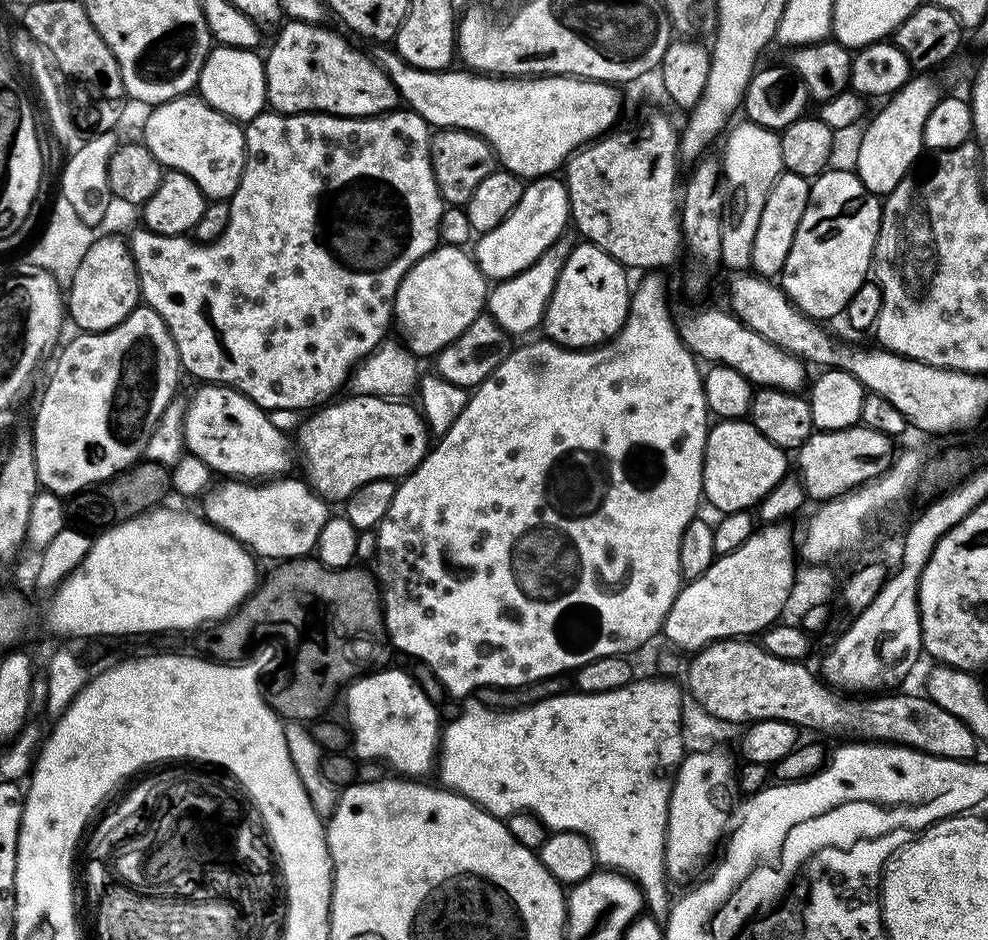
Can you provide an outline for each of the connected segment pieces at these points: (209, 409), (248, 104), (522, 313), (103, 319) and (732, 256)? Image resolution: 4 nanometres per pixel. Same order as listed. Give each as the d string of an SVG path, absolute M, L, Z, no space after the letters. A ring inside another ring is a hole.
M209 383L204 392L204 416L208 419L205 428L183 429L183 443L193 456L202 456L209 469L216 468L220 474L231 474L233 477L247 480L266 480L279 477L290 466L288 442L283 432L267 417L267 411L236 389L219 384Z
M213 47L200 71L199 99L233 122L252 120L268 104L264 61L251 48Z
M572 226L567 227L564 233L555 240L552 246L546 248L544 254L529 269L513 278L497 283L487 293L487 311L498 321L505 333L509 335L524 334L541 325L558 274L579 240L580 235L577 229Z
M116 236L96 238L86 254L81 258L81 264L70 277L72 289L66 292L66 312L77 324L77 329L84 332L106 332L108 328L118 326L141 303L140 279L136 277L136 264L132 260L132 250L123 239Z
M743 122L733 123L727 133L728 141L724 144L724 158L722 157L722 172L724 184L732 188L732 200L728 202L727 225L723 229L721 238L721 261L723 267L749 267L752 252L752 238L759 220L762 206L769 193L772 183L784 170L781 158L781 142L777 133L771 128L764 128L761 124Z

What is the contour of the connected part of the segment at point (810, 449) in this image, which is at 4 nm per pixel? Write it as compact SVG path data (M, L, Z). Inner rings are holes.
M867 426L843 428L837 432L813 431L812 436L795 453L796 458L794 456L795 467L796 464L800 467L798 475L804 484L805 497L812 499L813 496L816 502L832 500L881 476L894 459L892 444L893 437Z

